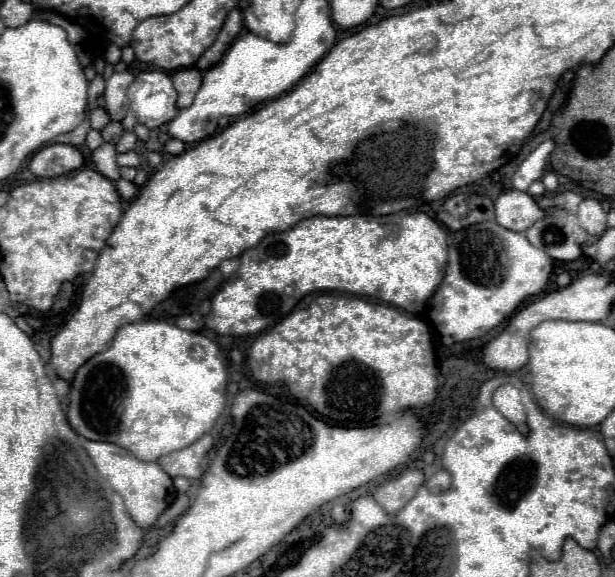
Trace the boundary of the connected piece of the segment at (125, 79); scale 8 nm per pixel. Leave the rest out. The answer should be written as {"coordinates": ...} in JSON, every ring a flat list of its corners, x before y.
{"coordinates":[[115,71,105,85,105,109,113,121,121,121,127,113,127,87,133,83,131,71]]}

